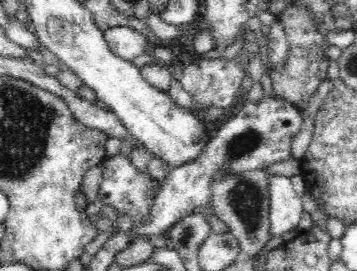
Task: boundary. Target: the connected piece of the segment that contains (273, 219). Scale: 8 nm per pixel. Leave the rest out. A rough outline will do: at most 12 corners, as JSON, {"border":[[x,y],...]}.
{"border":[[268,175],[273,237],[296,230],[304,211],[290,178]]}

